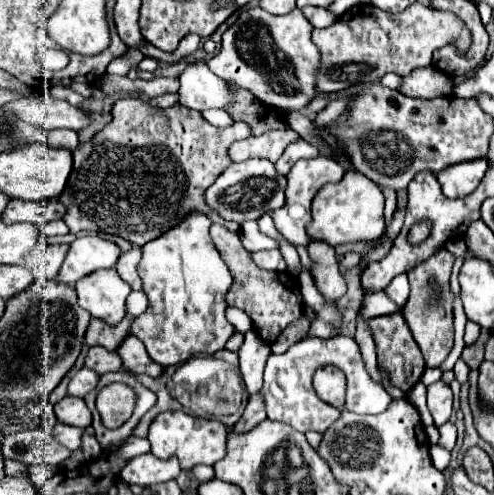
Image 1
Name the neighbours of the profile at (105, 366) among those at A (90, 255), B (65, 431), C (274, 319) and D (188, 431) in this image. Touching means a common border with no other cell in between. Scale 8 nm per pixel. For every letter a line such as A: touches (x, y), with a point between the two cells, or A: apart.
A: apart
B: apart
C: apart
D: apart

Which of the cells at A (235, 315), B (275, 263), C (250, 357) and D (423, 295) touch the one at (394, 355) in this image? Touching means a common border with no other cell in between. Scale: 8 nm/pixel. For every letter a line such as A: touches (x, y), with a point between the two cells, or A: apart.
A: apart
B: apart
C: apart
D: touches (413, 337)

